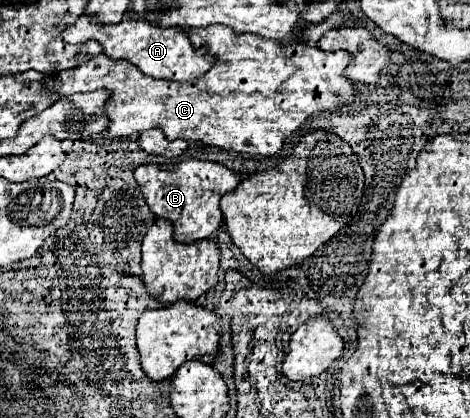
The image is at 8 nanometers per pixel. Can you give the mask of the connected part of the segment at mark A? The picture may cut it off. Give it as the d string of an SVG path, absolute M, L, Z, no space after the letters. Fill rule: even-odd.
M81 16L75 24L67 26L61 32L61 38L69 44L83 44L95 40L103 46L103 54L115 60L127 60L135 64L143 74L163 80L193 80L211 70L215 58L207 54L205 48L195 50L189 42L189 36L181 28L159 28L141 18L123 18L119 24L97 24L89 16Z

